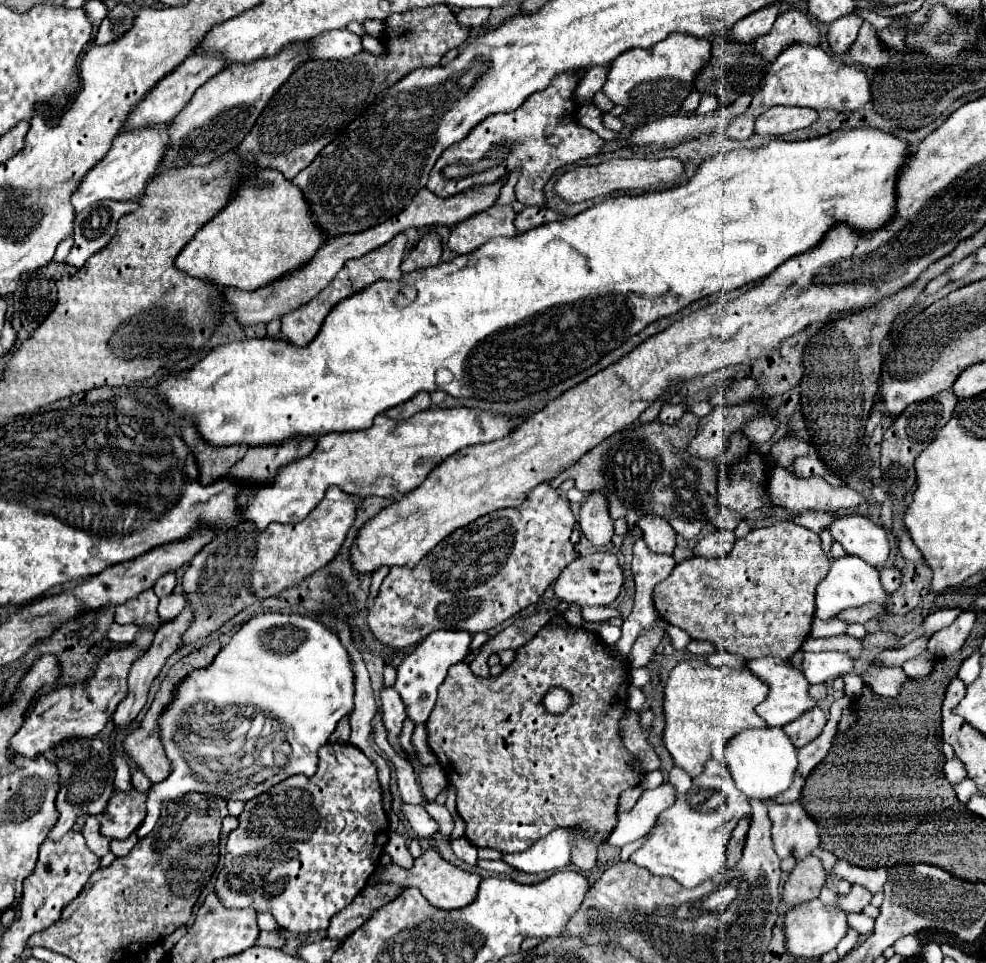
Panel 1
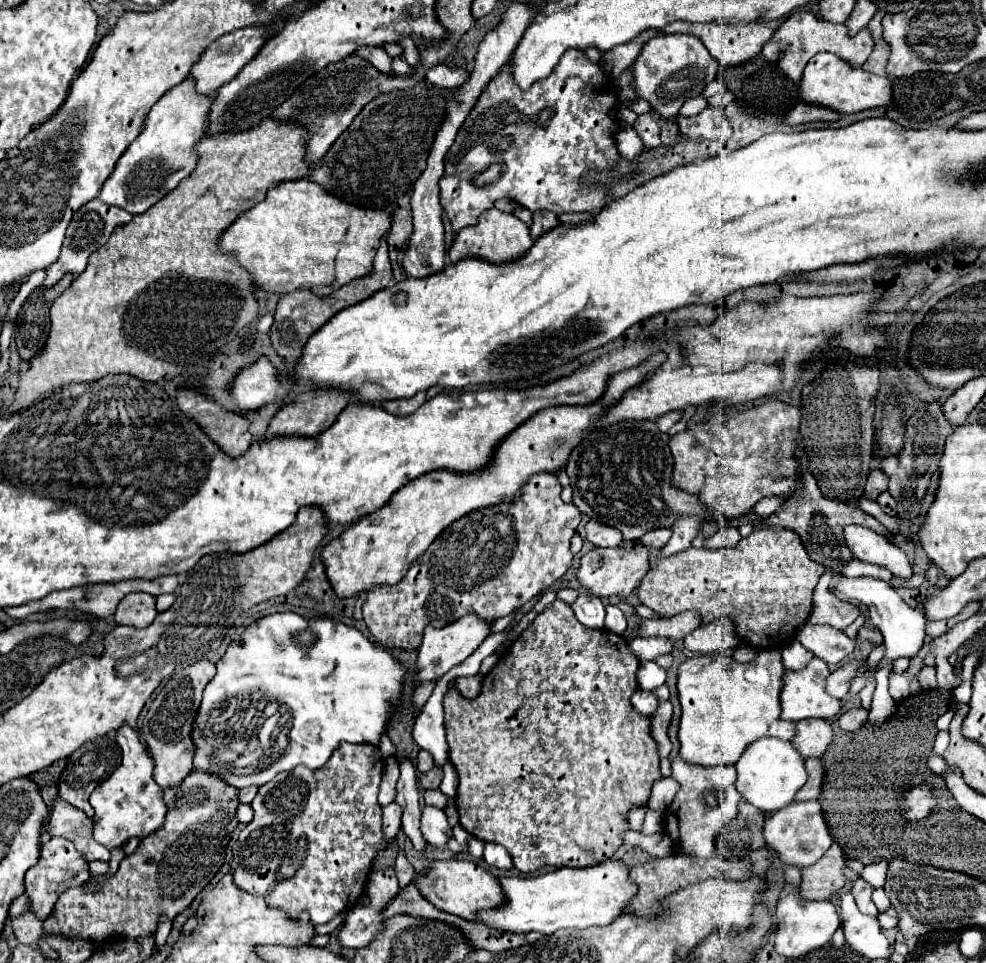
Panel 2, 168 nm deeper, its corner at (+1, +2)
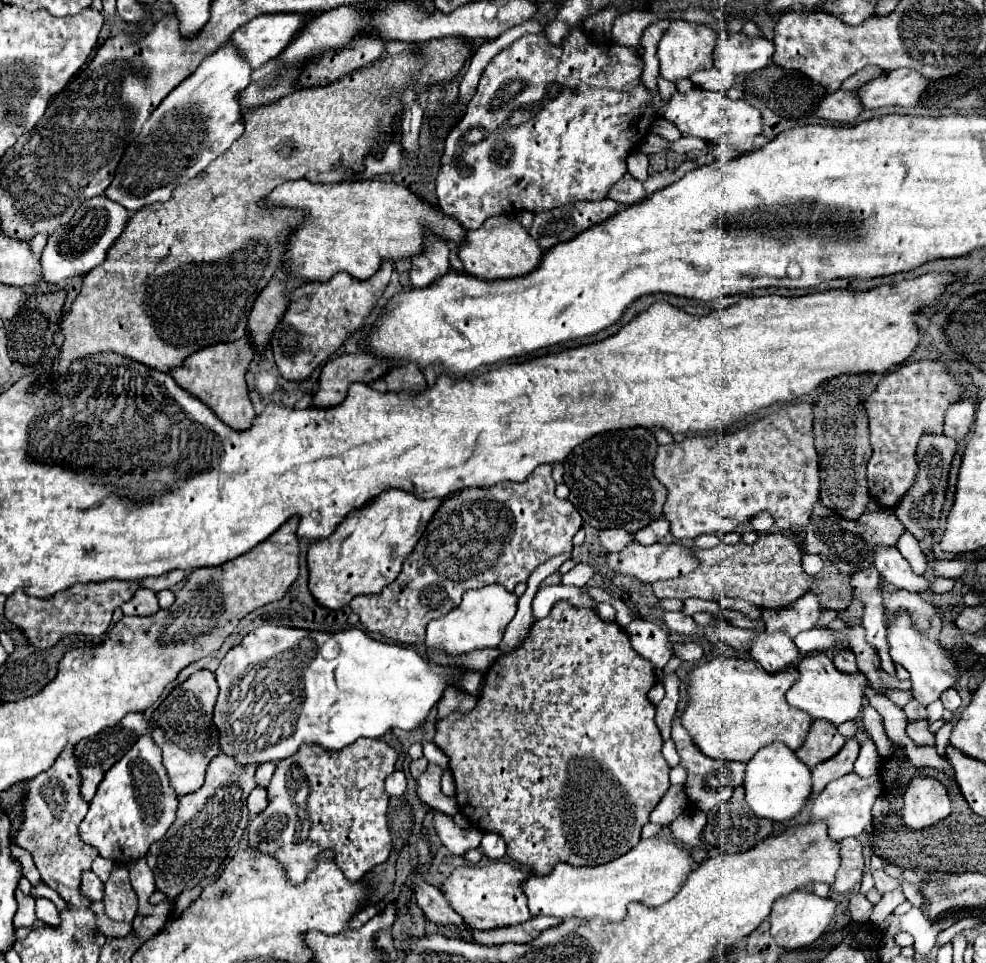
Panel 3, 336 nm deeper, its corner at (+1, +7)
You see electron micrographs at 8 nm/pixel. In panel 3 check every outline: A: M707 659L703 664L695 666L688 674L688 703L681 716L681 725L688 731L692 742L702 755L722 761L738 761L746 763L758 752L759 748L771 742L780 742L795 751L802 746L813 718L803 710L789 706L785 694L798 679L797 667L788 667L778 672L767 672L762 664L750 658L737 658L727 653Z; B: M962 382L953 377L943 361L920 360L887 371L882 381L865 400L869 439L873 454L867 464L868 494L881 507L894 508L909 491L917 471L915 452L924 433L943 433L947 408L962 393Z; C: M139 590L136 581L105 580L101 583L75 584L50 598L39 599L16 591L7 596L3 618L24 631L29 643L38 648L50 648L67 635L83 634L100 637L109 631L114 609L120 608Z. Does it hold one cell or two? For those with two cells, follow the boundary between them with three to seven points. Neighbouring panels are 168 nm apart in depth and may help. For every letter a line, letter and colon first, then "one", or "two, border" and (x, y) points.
A: one
B: one
C: one

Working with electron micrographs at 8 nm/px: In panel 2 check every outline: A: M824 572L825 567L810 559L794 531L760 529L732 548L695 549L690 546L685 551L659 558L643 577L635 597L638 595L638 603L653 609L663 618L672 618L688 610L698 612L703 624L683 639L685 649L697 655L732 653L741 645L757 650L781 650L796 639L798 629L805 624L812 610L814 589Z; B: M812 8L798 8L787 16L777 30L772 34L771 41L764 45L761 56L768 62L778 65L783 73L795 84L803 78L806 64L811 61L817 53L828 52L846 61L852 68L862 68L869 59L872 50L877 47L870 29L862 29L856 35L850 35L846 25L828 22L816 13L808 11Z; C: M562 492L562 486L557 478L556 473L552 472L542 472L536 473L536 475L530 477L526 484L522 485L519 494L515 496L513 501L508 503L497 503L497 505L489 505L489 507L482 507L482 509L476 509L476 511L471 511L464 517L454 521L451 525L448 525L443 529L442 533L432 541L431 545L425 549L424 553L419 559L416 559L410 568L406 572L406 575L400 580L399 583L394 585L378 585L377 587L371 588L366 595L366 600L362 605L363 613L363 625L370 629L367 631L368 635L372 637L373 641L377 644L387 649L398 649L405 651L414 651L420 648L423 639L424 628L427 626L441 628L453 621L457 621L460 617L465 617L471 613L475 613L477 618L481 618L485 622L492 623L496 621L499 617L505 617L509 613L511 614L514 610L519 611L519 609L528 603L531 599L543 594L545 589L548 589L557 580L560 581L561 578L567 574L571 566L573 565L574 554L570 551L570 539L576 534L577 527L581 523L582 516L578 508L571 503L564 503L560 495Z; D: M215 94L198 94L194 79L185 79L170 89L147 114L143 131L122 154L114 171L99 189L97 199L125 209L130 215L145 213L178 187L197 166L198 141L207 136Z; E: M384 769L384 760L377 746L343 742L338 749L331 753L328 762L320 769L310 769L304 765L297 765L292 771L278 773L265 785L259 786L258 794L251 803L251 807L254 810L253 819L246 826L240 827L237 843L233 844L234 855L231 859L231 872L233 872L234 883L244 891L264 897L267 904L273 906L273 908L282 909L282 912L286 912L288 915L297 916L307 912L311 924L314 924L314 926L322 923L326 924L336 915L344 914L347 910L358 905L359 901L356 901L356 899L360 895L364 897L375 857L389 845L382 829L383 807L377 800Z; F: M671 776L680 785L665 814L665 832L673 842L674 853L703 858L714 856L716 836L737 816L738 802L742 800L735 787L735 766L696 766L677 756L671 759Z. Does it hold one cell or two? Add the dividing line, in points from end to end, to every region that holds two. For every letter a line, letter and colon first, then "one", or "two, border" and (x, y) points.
A: two, border (703, 624), (726, 615), (733, 624), (734, 631), (742, 644)
B: one
C: one
D: one
E: one
F: one

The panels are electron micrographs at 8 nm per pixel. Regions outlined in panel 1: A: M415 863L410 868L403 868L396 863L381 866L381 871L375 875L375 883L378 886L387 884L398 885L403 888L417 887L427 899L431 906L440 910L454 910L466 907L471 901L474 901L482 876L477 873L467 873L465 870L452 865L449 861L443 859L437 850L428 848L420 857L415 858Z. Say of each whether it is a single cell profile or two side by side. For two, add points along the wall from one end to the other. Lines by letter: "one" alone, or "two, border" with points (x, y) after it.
A: one

